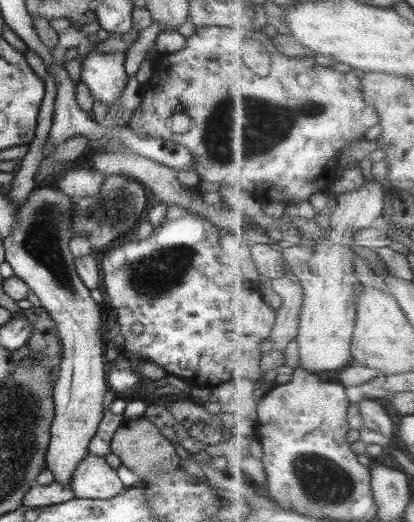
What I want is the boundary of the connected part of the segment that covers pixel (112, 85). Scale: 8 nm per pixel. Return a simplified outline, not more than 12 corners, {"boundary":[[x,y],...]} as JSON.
{"boundary":[[90,52],[81,83],[116,103],[128,83],[125,52]]}

